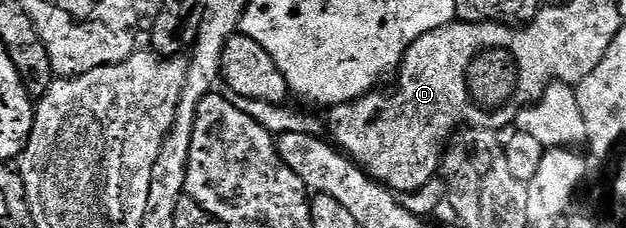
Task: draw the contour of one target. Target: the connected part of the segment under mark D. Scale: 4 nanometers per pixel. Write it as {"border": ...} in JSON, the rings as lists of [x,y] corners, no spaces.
{"border":[[[437,28],[413,41],[397,67],[397,91],[391,97],[370,93],[328,110],[330,140],[372,180],[399,195],[424,190],[441,167],[439,149],[452,133],[457,111],[451,98],[453,73],[447,69],[453,43],[437,37]]]}

